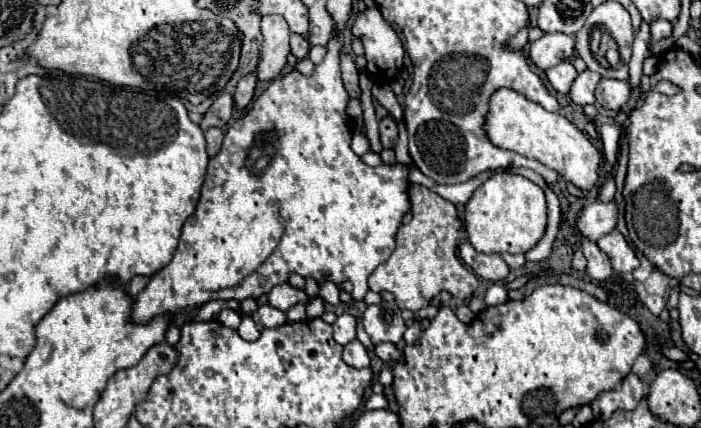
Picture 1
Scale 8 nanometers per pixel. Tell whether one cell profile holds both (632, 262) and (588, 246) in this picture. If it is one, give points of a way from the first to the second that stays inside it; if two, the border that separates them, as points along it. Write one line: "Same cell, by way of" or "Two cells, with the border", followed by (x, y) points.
Two cells, with the border (597, 242), (597, 244), (600, 246), (600, 249), (602, 249), (602, 251), (605, 251), (608, 254), (610, 263), (612, 264), (613, 270), (616, 274)

